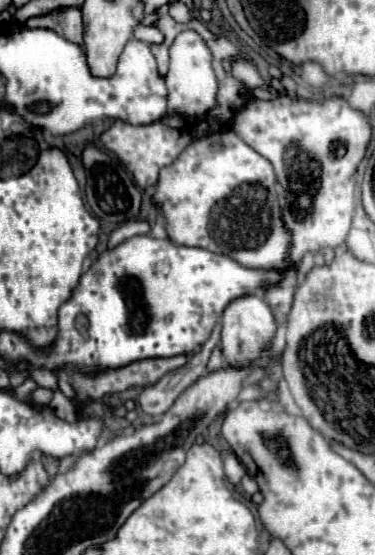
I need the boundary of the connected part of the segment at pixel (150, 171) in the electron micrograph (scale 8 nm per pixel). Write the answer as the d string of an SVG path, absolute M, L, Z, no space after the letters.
M167 115L155 123L139 125L139 127L127 125L123 121L115 121L111 125L111 129L101 133L99 141L105 149L113 151L121 159L121 163L133 173L135 183L139 187L153 187L153 185L157 185L161 167L171 165L175 161L175 157L181 153L181 143L179 143L181 127L179 125L181 125L179 117L167 117Z

